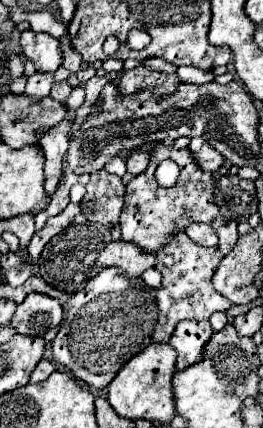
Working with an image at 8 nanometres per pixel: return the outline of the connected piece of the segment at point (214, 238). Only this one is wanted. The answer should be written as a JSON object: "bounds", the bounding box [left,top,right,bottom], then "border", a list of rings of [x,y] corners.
{"bounds":[186,223,218,247],"border":[[[192,223],[186,227],[188,237],[192,237],[192,241],[200,243],[200,245],[208,245],[208,247],[216,247],[218,245],[218,235],[214,229],[210,229],[210,225],[206,223]]]}

